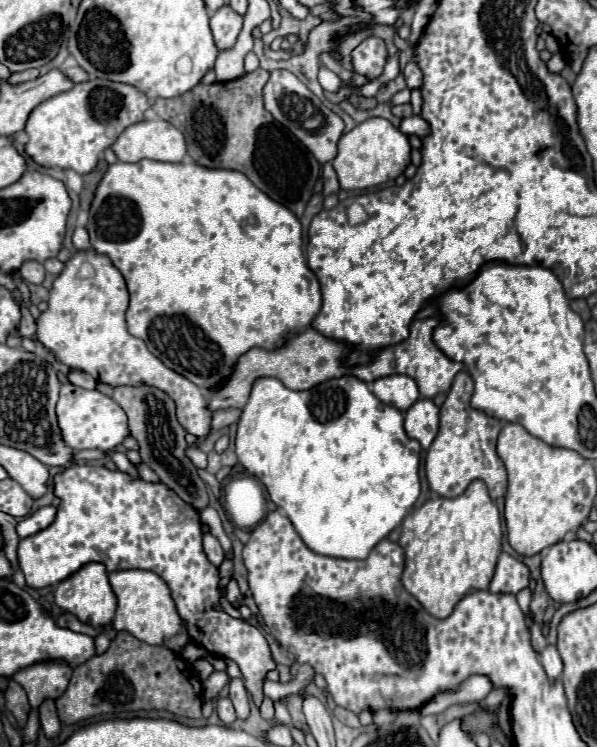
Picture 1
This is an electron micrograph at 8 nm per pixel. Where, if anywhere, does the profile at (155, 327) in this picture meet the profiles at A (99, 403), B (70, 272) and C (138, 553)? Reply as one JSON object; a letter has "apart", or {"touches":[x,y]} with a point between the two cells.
{"A":"apart","B":{"touches":[140,337]},"C":"apart"}

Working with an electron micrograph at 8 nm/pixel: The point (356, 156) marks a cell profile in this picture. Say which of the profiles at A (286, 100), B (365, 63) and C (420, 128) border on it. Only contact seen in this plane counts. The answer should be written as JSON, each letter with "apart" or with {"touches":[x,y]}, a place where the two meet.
{"A":{"touches":[336,146]},"B":"apart","C":{"touches":[402,132]}}

